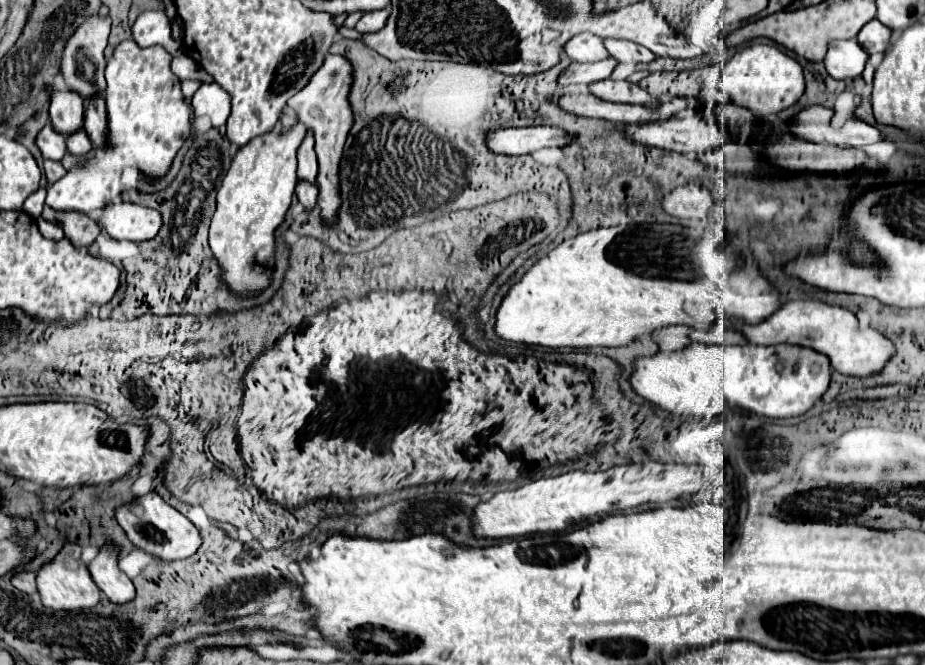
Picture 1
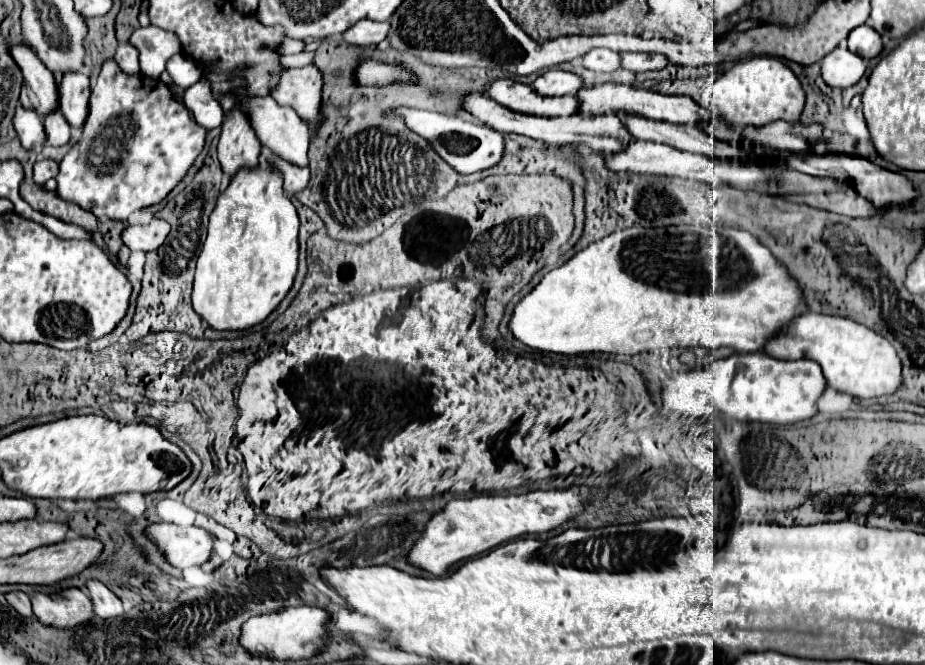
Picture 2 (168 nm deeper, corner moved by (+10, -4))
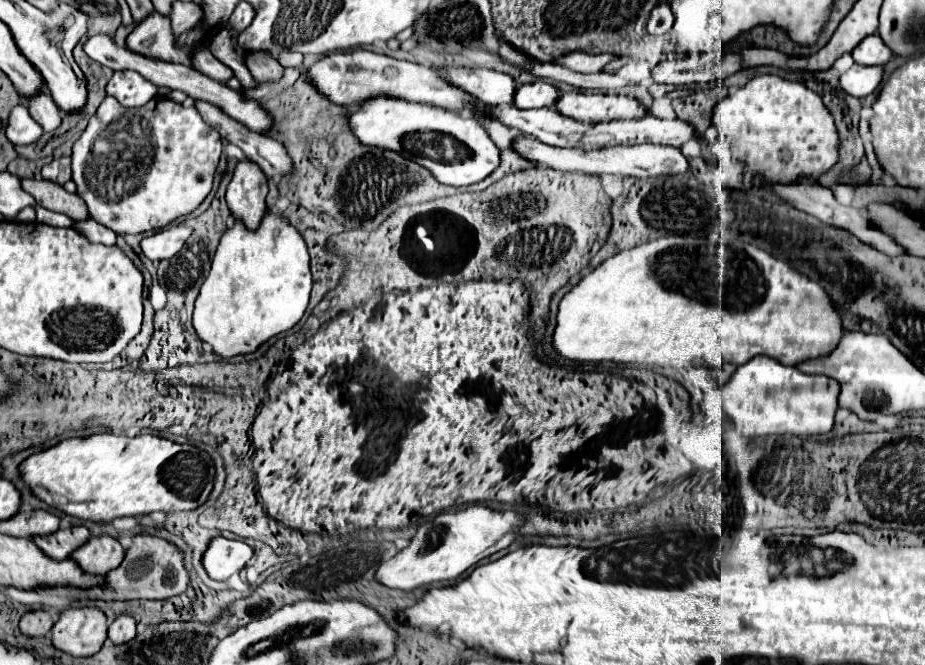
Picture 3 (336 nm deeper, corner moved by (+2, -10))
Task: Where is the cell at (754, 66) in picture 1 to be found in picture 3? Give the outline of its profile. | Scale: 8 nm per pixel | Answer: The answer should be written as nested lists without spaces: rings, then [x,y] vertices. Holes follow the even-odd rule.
[[[776,74],[754,76],[746,86],[722,98],[714,108],[712,124],[716,130],[730,138],[732,154],[748,164],[754,174],[764,174],[770,182],[794,182],[800,174],[818,176],[832,168],[838,160],[838,132],[822,98],[800,82],[784,80]]]

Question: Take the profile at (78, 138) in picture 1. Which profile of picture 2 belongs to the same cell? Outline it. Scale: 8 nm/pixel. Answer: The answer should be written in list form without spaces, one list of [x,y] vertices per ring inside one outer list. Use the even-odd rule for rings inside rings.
[[[58,110],[44,116],[44,130],[46,130],[46,138],[52,146],[64,146],[70,140],[70,126]]]

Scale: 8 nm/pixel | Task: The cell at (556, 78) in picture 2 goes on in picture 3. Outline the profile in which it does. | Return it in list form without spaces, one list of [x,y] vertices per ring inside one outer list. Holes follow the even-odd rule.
[[[542,80],[516,88],[516,108],[550,108],[556,106],[558,98],[560,90]]]

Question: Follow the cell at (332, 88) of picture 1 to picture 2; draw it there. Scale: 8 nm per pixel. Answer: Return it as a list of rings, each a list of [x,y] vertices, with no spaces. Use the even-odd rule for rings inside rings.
[[[316,66],[284,68],[280,70],[276,90],[272,90],[272,98],[278,104],[292,106],[296,114],[310,126],[318,126],[322,120],[320,90],[322,74]]]

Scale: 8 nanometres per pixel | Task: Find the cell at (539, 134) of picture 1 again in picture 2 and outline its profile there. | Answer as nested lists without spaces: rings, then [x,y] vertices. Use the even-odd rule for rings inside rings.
[[[392,108],[386,110],[386,114],[394,114],[400,116],[402,122],[406,124],[408,130],[416,132],[418,136],[422,136],[424,140],[428,138],[428,142],[434,144],[436,152],[448,162],[448,166],[452,166],[452,170],[456,170],[458,174],[472,174],[478,170],[486,170],[492,168],[496,162],[500,162],[502,152],[504,152],[504,136],[498,134],[496,130],[490,130],[486,126],[478,126],[462,116],[446,116],[446,114],[438,114],[438,112],[430,112],[430,110],[418,110],[418,108]],[[446,138],[454,138],[454,146],[450,142],[446,142]]]

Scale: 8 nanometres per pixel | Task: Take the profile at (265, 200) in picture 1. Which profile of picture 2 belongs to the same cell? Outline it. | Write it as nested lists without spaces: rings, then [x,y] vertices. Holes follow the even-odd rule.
[[[262,162],[256,170],[240,170],[230,186],[218,196],[216,208],[210,214],[208,238],[202,246],[196,264],[196,278],[192,288],[192,308],[214,330],[242,332],[256,324],[262,324],[290,292],[298,272],[298,214],[290,198],[282,190],[282,178],[268,162]]]

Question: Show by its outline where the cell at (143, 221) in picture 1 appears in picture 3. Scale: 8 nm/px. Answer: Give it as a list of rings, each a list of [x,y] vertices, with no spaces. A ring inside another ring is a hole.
[[[170,226],[162,228],[152,236],[146,236],[140,246],[146,258],[150,260],[168,260],[172,258],[188,240],[192,230],[188,226]]]

